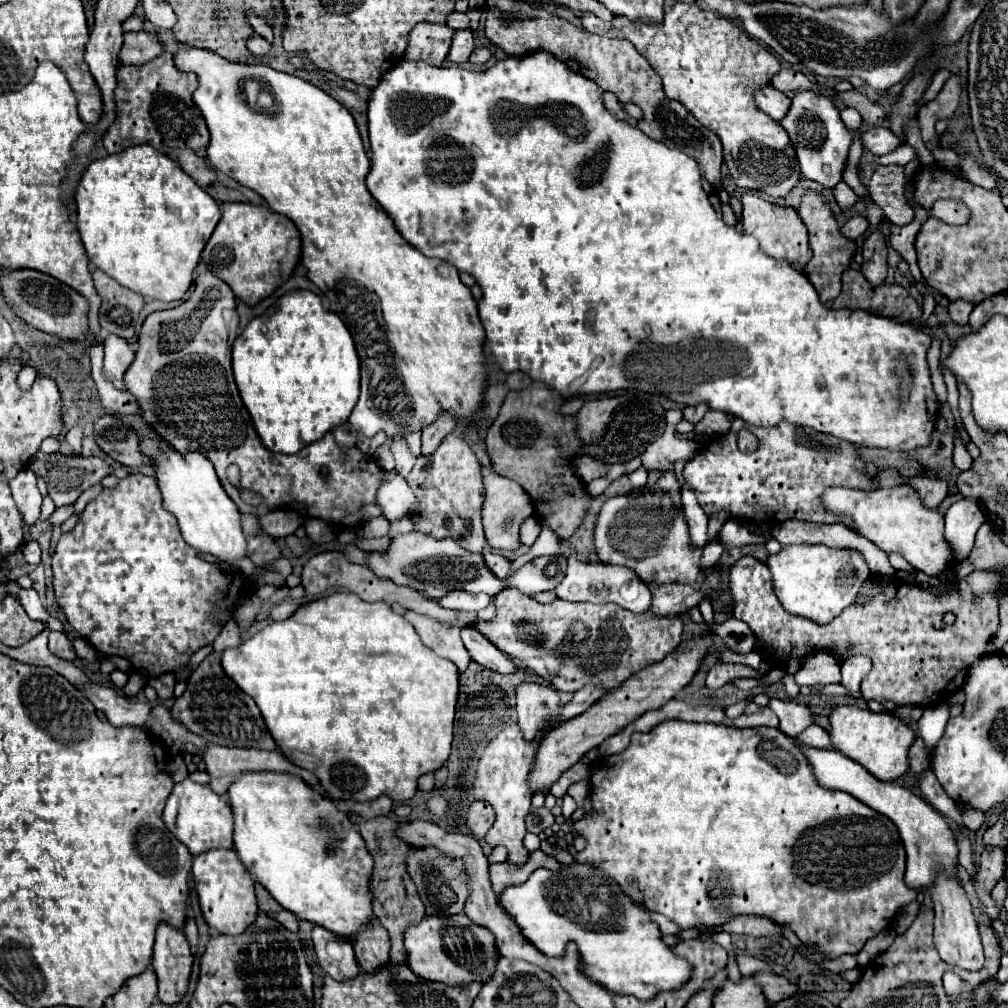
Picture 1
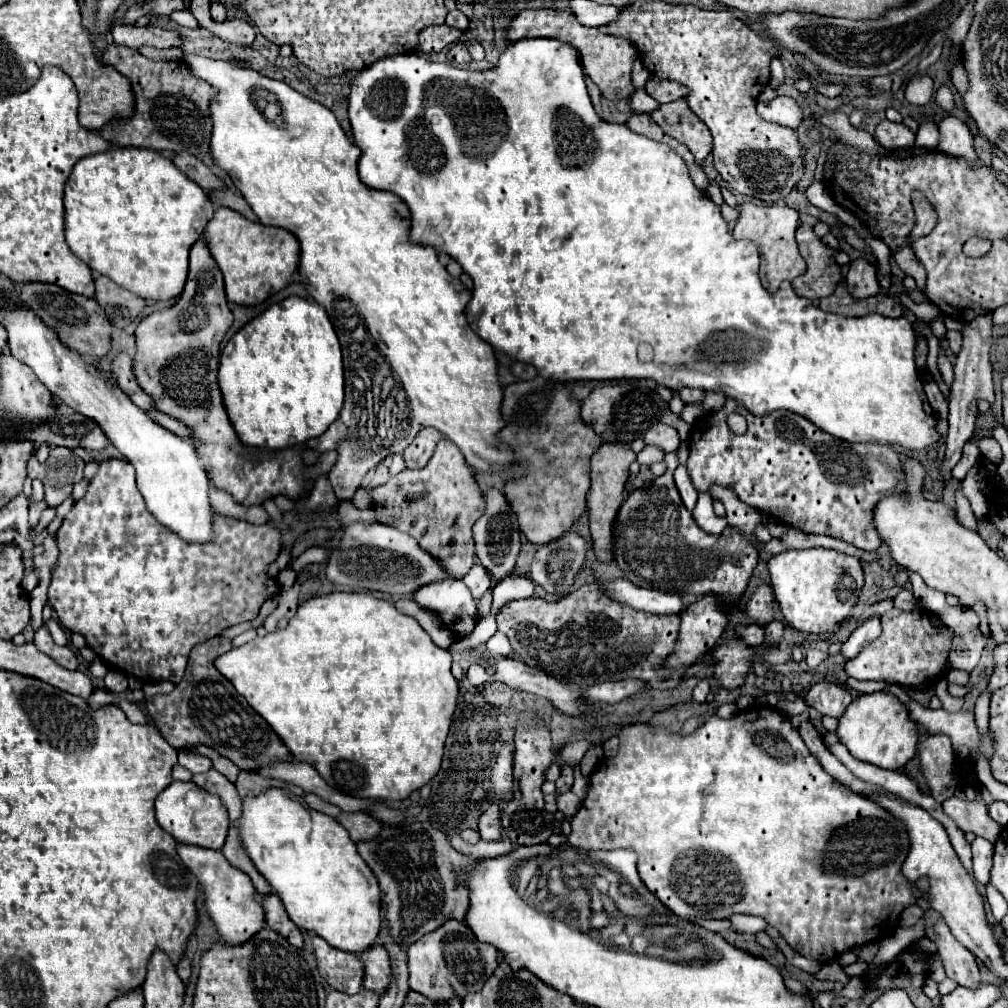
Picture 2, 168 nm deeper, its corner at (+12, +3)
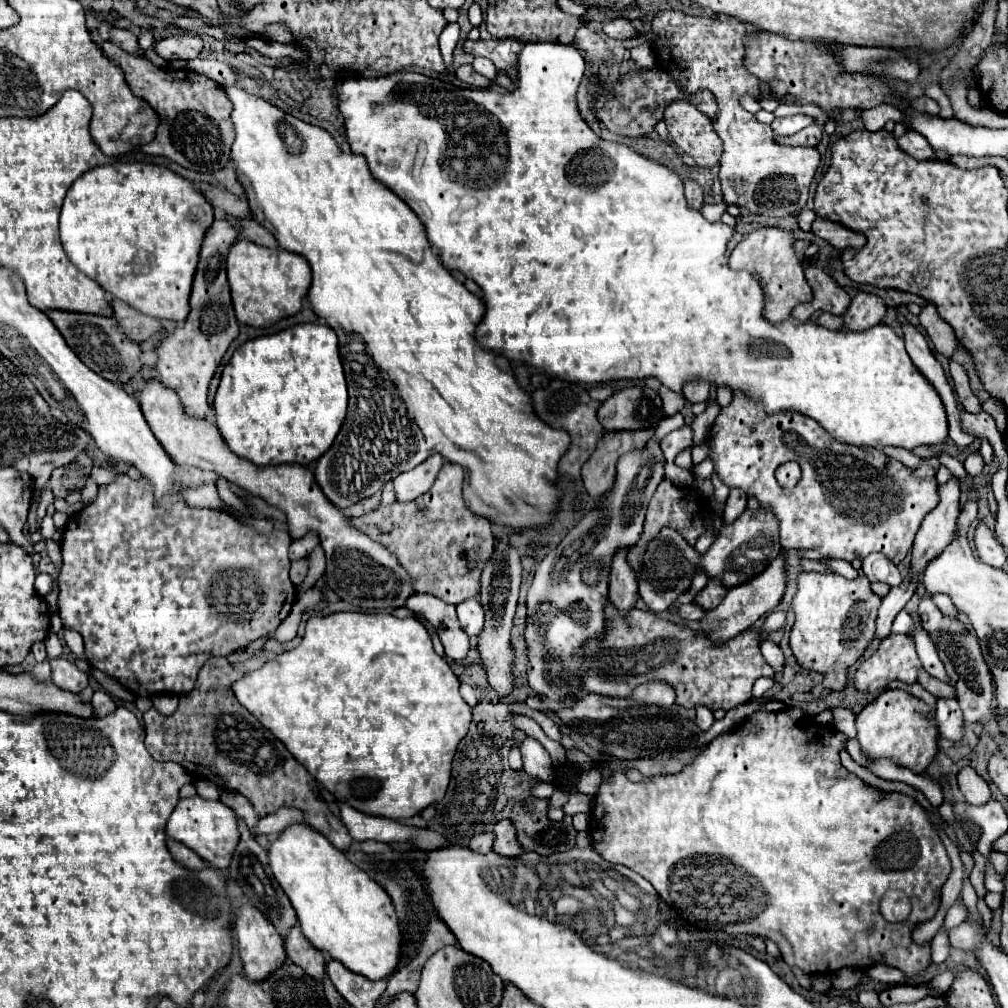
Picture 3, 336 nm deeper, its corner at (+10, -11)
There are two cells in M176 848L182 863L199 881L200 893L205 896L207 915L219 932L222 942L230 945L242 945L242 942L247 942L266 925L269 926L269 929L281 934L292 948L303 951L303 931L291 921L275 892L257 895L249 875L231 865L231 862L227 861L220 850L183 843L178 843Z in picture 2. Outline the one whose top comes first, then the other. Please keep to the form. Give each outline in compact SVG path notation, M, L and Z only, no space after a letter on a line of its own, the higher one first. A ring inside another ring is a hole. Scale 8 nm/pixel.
M178 843L176 848L182 863L199 881L200 893L205 896L207 915L219 932L222 942L242 945L242 942L247 942L265 926L265 914L249 875L231 865L220 850L183 843Z
M275 892L260 894L259 900L265 914L265 925L281 934L292 948L303 951L303 931L291 921L277 894Z

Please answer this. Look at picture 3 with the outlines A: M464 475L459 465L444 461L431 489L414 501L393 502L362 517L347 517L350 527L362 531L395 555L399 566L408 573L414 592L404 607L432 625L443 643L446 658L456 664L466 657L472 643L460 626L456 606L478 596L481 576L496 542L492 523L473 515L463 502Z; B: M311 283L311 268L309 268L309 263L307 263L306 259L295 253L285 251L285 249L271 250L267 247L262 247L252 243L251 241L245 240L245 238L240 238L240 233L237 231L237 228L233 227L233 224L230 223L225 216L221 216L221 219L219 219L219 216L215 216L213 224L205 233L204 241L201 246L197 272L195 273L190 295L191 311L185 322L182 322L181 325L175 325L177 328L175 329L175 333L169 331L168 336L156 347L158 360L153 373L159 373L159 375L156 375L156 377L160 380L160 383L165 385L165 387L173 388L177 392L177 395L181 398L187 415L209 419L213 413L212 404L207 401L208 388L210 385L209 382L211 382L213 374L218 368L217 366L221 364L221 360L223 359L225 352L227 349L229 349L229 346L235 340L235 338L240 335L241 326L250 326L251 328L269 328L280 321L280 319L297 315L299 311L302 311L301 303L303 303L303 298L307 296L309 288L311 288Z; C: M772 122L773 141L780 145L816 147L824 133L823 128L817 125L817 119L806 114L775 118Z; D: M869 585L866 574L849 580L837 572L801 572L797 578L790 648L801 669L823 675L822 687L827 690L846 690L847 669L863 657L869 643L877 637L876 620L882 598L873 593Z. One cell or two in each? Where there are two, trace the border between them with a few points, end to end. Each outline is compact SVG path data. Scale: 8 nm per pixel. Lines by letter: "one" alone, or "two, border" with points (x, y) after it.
A: two, border (414, 592), (429, 592), (444, 602), (449, 602), (455, 606)
B: two, border (240, 238), (225, 254), (225, 272), (235, 318), (241, 325)
C: two, border (816, 124), (805, 126), (795, 134), (774, 134)
D: one

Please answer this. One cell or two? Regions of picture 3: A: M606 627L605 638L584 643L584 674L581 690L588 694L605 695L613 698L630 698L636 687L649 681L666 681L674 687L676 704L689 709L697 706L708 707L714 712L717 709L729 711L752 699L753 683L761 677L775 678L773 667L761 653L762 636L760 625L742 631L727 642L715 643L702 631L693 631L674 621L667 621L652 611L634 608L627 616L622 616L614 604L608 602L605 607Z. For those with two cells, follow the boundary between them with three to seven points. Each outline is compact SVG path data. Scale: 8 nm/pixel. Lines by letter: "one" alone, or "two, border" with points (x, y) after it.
A: one

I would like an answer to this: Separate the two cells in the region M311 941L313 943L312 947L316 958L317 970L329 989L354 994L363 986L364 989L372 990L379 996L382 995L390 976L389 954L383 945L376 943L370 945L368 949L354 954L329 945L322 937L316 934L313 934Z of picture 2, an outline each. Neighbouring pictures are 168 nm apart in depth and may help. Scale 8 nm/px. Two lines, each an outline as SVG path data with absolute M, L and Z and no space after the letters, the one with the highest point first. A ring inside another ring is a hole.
M311 937L317 970L329 989L347 994L357 993L362 986L364 968L354 953L337 949L322 937Z
M378 943L370 945L368 949L356 952L355 956L361 961L364 968L362 986L372 990L379 996L386 988L390 976L389 954L385 947Z

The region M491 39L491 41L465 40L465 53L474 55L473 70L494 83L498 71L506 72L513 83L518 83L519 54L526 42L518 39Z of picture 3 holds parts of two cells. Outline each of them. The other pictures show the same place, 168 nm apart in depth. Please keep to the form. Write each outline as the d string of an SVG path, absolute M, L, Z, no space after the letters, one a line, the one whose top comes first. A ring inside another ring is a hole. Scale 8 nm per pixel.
M491 39L491 41L465 40L462 46L465 53L474 57L486 57L494 63L498 71L506 72L513 83L518 83L519 54L526 42L518 39Z
M486 57L474 58L475 59L472 62L473 70L475 70L477 73L481 75L484 75L485 77L487 77L487 79L490 79L490 81L494 83L495 76L498 73L498 69L495 68L494 63Z

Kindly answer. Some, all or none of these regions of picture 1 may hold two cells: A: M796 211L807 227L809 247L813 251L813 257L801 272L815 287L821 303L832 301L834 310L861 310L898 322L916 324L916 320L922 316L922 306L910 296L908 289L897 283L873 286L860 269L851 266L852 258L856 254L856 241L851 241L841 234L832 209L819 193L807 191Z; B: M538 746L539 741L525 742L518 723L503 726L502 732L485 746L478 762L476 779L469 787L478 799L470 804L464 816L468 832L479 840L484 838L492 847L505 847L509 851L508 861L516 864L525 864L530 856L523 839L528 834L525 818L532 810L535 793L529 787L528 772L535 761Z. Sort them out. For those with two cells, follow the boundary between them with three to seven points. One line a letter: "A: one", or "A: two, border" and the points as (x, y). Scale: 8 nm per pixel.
A: two, border (852, 267), (841, 276), (841, 288), (833, 301)
B: two, border (477, 799), (484, 800), (495, 813), (493, 823), (484, 837)

